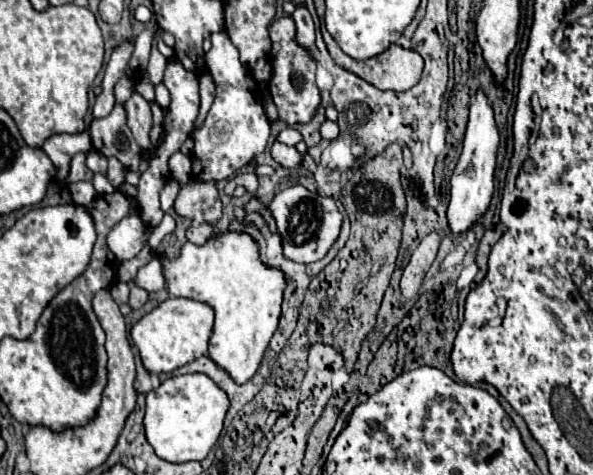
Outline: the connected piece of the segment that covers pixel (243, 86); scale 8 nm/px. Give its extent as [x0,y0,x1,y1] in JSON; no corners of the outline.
[193,31,271,181]

